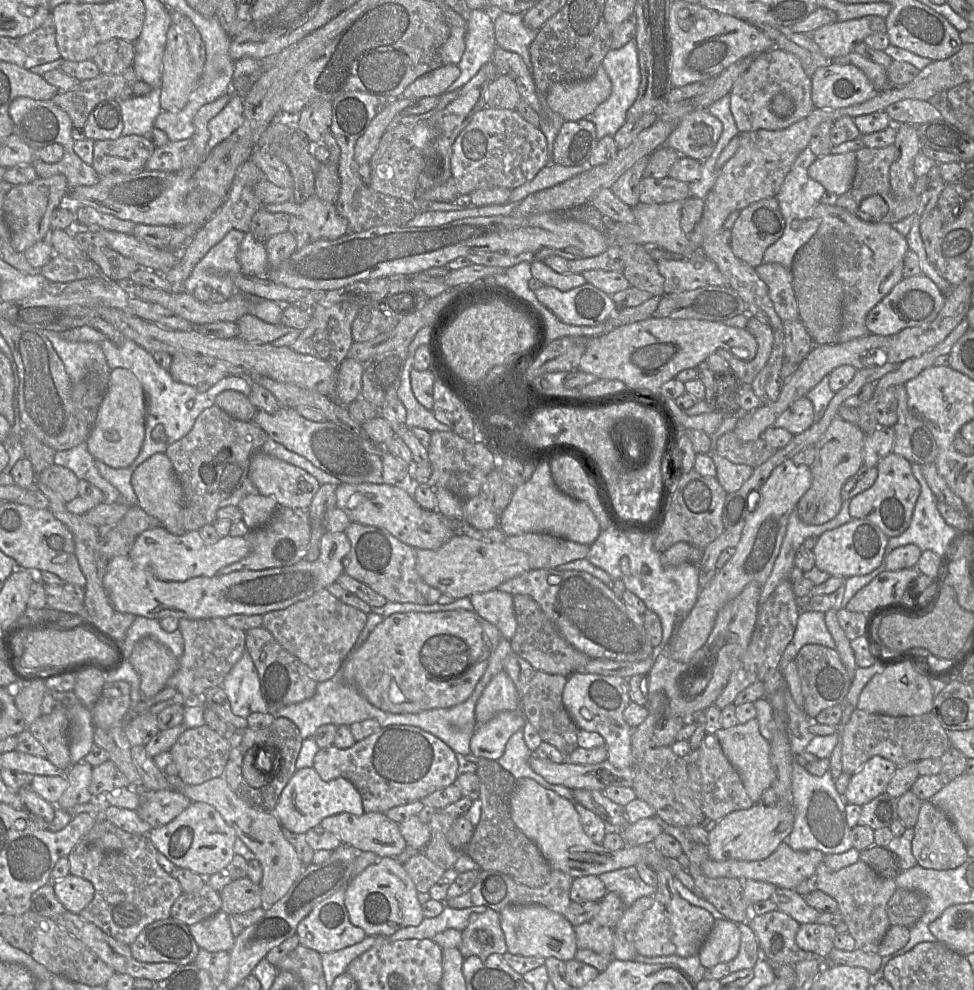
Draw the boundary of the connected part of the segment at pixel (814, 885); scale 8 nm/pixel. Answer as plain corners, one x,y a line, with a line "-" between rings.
859,860
836,872
827,867
825,863
821,863
815,873
800,883
795,891
802,896
813,891
823,891
835,899
842,920
847,924
848,933
855,940
856,949
866,953
877,953
891,926
887,915
887,904
897,889
895,880
879,877
866,863

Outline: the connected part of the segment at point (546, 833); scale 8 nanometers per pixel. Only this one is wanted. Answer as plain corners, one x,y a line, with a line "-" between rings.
517,779
510,801
510,813
515,825
537,845
549,865
573,878
598,876
636,864
646,864
654,870
669,870
669,859
656,850
652,844
626,845
620,850
610,850
602,844
595,843
585,833
574,801
543,787
533,779

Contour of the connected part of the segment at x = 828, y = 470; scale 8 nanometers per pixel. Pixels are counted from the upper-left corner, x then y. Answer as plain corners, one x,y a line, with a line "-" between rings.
834,418
816,444
816,456
811,469
811,486
800,498
796,511
808,525
824,524
838,515
842,506
841,490
846,481
863,466
865,434
858,425

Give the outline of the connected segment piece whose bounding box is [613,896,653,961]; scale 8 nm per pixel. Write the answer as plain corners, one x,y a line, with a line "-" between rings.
643,896
625,909
614,931
613,958
617,960
635,960
638,952
634,947
634,932
636,925
642,919
644,912
653,904
653,897

